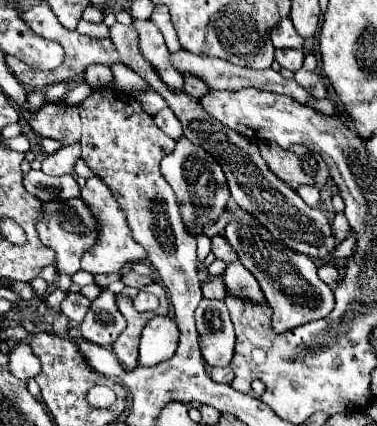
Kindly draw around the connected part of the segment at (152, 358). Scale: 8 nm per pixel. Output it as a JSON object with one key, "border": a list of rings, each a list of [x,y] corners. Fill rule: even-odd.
{"border":[[[153,317],[143,333],[139,343],[139,365],[153,367],[175,355],[179,331],[171,317]]]}

